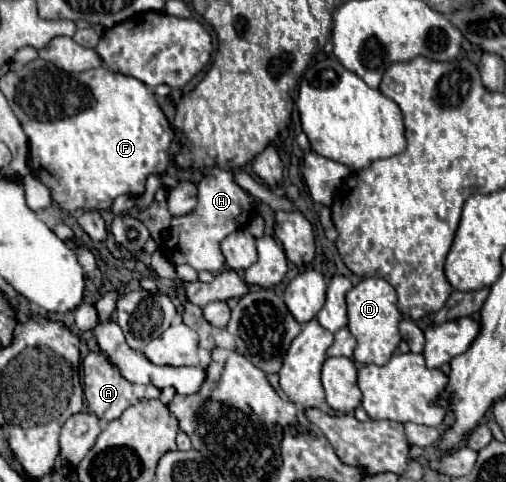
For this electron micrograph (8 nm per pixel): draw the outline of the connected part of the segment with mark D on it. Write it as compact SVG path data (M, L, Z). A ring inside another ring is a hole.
M366 277L346 293L346 305L348 305L348 329L358 341L358 347L354 349L354 361L362 365L388 363L388 359L394 355L400 343L398 333L400 311L396 307L394 287L386 279Z

